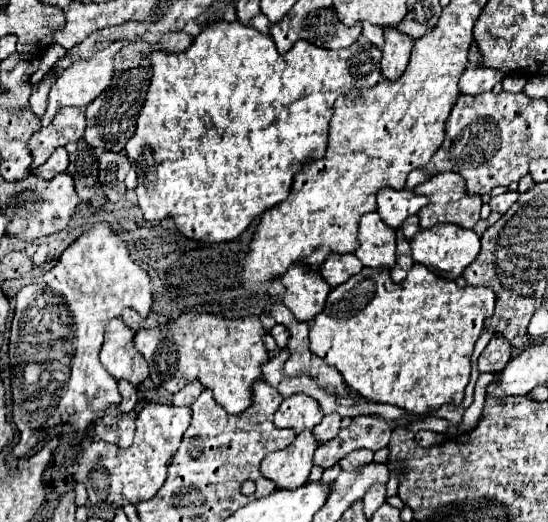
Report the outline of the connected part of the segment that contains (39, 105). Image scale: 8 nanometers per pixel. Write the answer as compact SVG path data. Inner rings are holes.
M45 78L45 80L41 82L41 86L39 86L39 90L33 92L33 96L31 96L31 108L33 108L33 112L35 112L37 116L43 116L43 114L45 114L47 94L49 94L51 84L53 84L53 80L51 80L51 78Z

